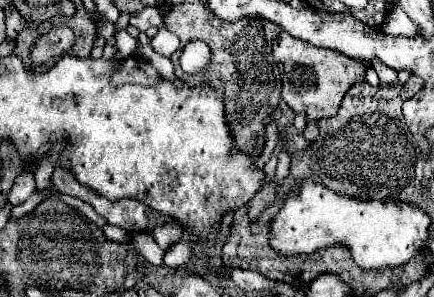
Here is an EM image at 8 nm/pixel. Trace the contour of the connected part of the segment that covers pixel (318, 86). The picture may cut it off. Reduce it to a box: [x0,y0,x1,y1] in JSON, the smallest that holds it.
[272,33,366,121]

